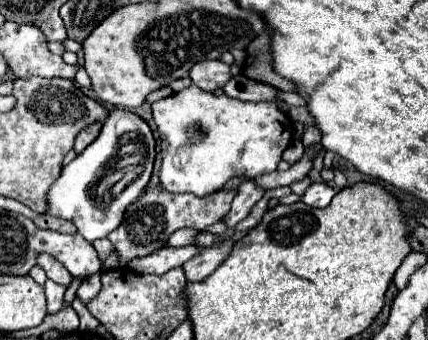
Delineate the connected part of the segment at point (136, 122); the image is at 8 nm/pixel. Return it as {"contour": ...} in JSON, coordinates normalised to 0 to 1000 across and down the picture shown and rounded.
{"contour":[[[271,321],[271,326],[262,326],[262,332],[252,338],[252,350],[243,356],[229,409],[224,409],[215,426],[206,426],[187,456],[178,456],[178,462],[145,497],[145,515],[131,526],[131,538],[121,544],[121,556],[117,556],[117,568],[112,568],[112,615],[107,615],[107,626],[121,626],[121,632],[145,638],[145,644],[164,644],[164,650],[178,662],[182,685],[187,685],[201,709],[210,709],[210,715],[220,715],[224,703],[243,703],[257,679],[266,679],[271,668],[280,668],[280,656],[285,656],[285,644],[290,644],[290,621],[299,615],[304,597],[313,597],[313,591],[332,574],[332,562],[341,556],[341,544],[346,544],[346,532],[350,532],[355,485],[346,479],[341,497],[327,509],[327,521],[318,521],[318,526],[304,538],[304,556],[290,556],[290,562],[285,562],[276,579],[266,579],[252,603],[234,603],[234,597],[224,591],[224,579],[215,574],[220,550],[224,550],[224,544],[234,538],[234,526],[248,515],[252,474],[257,474],[257,468],[266,462],[266,450],[276,450],[276,438],[280,438],[280,403],[285,403],[290,391],[304,391],[304,385],[313,385],[313,391],[322,391],[322,397],[332,403],[332,421],[336,421],[336,432],[341,432],[341,450],[350,450],[350,474],[360,479],[360,462],[364,462],[364,438],[360,438],[360,432],[364,432],[364,415],[360,415],[360,403],[355,403],[355,385],[350,385],[346,362],[341,362],[332,344],[322,344],[318,332],[308,332],[308,326]]]}

